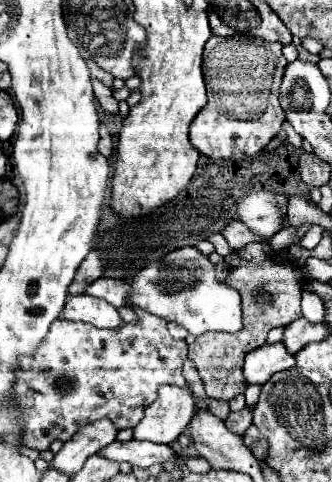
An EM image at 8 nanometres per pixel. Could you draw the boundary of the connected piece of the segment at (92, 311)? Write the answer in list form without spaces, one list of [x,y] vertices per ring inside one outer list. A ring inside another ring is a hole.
[[[67,296],[67,304],[63,308],[65,320],[79,320],[91,324],[95,328],[119,328],[125,322],[121,320],[115,306],[107,304],[105,300],[93,296]]]

